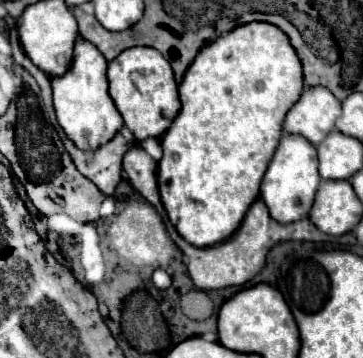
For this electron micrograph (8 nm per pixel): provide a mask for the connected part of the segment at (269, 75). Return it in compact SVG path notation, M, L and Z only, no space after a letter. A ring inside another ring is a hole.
M252 21L234 27L214 41L206 41L196 53L180 83L182 109L164 135L164 155L158 163L158 189L164 209L190 245L218 245L238 229L246 209L258 199L262 177L284 133L284 117L302 89L302 63L296 49L290 45L290 37L272 23Z

